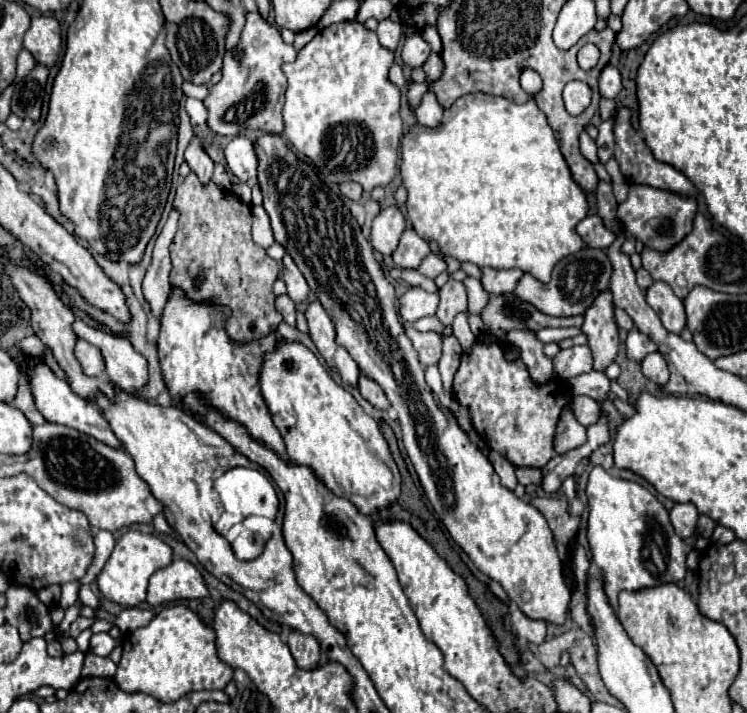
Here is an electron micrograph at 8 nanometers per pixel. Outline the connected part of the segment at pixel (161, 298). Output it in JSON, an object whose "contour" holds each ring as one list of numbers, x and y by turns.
{"contour":[[173,209,163,231,159,233,153,249,153,261,145,273,143,279,143,295,151,307,151,315,161,321,161,313,165,307,165,301,169,299,171,285,169,285,169,271,171,271,171,259,169,259,169,245,177,231,177,217,179,213]]}

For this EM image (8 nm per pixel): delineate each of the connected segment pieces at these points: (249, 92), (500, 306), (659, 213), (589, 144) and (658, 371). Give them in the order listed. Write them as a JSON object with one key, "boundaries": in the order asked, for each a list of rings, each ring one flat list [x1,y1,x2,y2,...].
{"boundaries":[[[247,13,247,23,235,51,239,51,239,59,235,59,233,53,225,55,221,69,223,77,219,83,209,87,209,95,203,99,209,113,207,125,213,133,229,137,235,137,245,129,283,133,285,125,281,109,285,103,285,75,281,71,281,65,295,61,297,51,293,45,287,45,281,39,277,27,261,19,259,13]],[[513,293,491,295,489,303,481,311,481,321,491,331,509,331,509,329,529,329,539,331,545,327,581,327,583,317,549,317,535,309,533,305,521,301]],[[631,185,627,201,623,201,617,209,617,219,623,221,627,233,639,239,645,247,659,253,667,253,669,249,673,249,673,245,681,243,685,235,691,233,695,211,697,211,695,199,683,199,675,193,653,189,647,185]],[[583,131,583,133,581,133,581,153,583,153,591,163,599,163,595,141,587,135,587,131]],[[649,353,645,359,643,359,643,373,645,377,649,377,651,381,659,383,659,385,665,385,669,381,669,369,667,369,667,363,665,359,661,357,661,353]]]}

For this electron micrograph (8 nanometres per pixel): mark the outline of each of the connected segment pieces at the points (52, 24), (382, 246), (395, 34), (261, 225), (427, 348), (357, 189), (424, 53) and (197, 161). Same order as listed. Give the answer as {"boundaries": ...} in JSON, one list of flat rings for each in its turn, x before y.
{"boundaries":[[[49,15,33,19,29,31,25,33,25,49,35,57,37,63,53,67,61,51,61,27,57,19]],[[397,205,381,209,381,213,373,219,371,229,371,245,381,255,391,255,399,243,399,237,405,229,405,217]],[[385,19,377,27,377,35,379,35,381,45,385,45,385,49,395,51,397,45,399,45,399,41,401,41,401,25,393,23,391,19]],[[263,207,253,209,253,241,263,249,269,249,273,245,271,223]],[[407,329,407,337,411,339,415,351,419,353,419,361,423,367,437,365,441,357,441,337,433,331,419,333,415,329]],[[345,181,345,183,341,183,339,189,341,189,341,193,343,193,345,197,349,197,349,199,353,199,353,201,359,201,361,195,363,195,361,185,357,185,357,183,353,183,353,181]],[[415,33,415,35,407,37,403,51,401,51,401,57,409,67,423,67,423,63,429,57,429,51,431,51,429,45,419,37,419,33]],[[193,139,189,143,189,147,185,149,185,161,189,165,189,169,199,177,199,181,203,185,207,185,211,181,211,173,213,173,213,161,209,159,209,155,203,151,199,139]]]}

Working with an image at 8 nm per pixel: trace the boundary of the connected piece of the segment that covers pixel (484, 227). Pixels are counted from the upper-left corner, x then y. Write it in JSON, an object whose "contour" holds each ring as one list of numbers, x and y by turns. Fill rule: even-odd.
{"contour":[[475,93,459,97,445,109,443,119,435,129,411,127,401,141,399,169,409,191,407,217,413,229,419,237,437,241,443,253,459,261,493,269,519,267,547,283,557,261,585,247,575,227,587,215,589,205,585,191,571,177,545,113,535,101,517,105,505,97]]}

